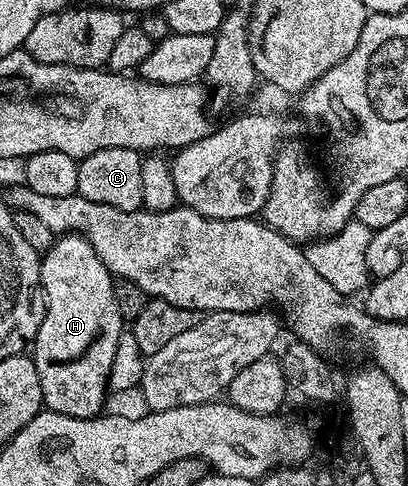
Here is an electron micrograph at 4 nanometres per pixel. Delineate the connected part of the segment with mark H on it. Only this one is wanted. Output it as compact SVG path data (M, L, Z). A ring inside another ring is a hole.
M69 232L55 237L41 263L46 311L32 343L32 357L40 372L42 405L64 416L97 418L104 410L112 360L124 329L114 295L115 279L92 244Z

